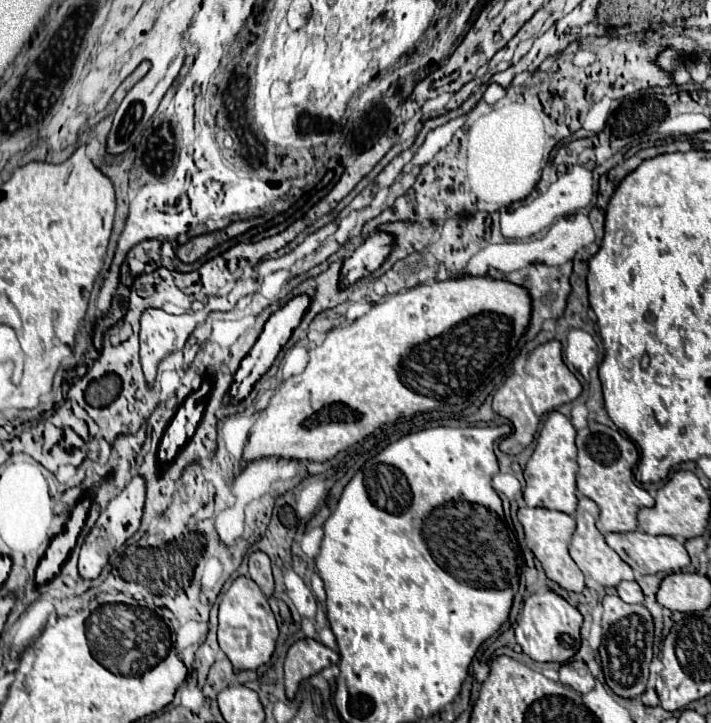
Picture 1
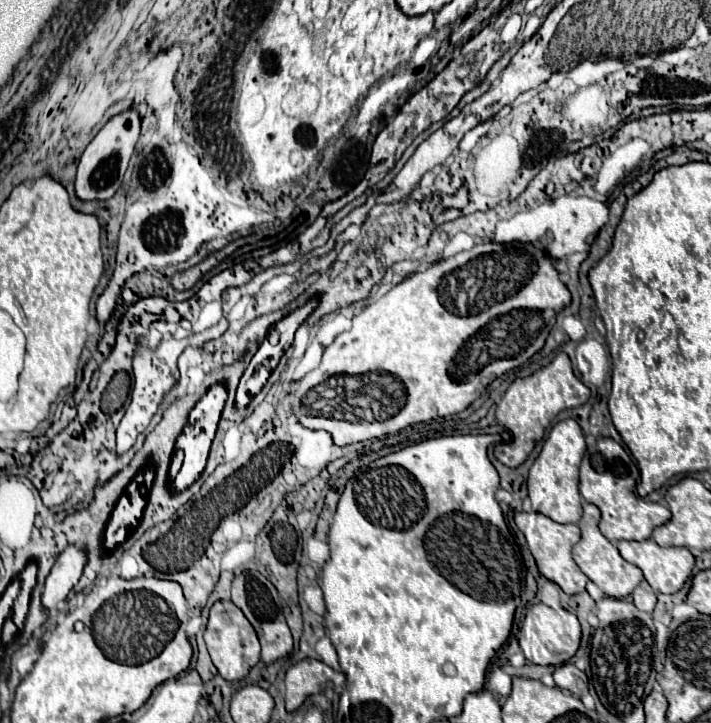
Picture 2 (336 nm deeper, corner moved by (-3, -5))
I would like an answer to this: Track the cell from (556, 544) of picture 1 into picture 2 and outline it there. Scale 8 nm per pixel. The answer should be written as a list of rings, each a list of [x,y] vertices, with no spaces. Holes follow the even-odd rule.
[[[523,511],[515,513],[515,523],[521,529],[521,533],[525,535],[529,551],[535,557],[539,571],[549,581],[557,583],[567,595],[575,595],[575,593],[585,591],[587,577],[581,573],[581,569],[577,567],[577,563],[571,557],[571,547],[579,541],[579,527],[577,525],[571,525],[571,523],[561,525],[561,523],[555,523],[549,517],[541,515],[541,513],[533,513],[533,511],[531,513],[523,513]]]

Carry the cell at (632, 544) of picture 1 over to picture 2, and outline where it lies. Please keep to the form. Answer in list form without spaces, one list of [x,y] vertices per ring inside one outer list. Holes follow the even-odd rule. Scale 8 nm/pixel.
[[[645,539],[645,541],[619,541],[617,549],[621,553],[621,557],[633,565],[637,565],[647,583],[659,591],[659,593],[677,593],[683,589],[683,585],[687,583],[687,579],[693,573],[695,567],[695,557],[691,555],[689,549],[685,547],[659,547],[653,539]]]

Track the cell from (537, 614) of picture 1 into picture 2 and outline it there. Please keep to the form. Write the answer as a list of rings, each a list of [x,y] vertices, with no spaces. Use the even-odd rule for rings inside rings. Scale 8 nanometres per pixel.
[[[535,603],[527,609],[523,627],[521,627],[521,637],[519,637],[519,645],[527,657],[529,663],[537,663],[537,665],[561,665],[567,663],[575,651],[579,649],[579,641],[581,641],[581,625],[579,619],[565,611],[563,613],[543,605],[543,603]]]

